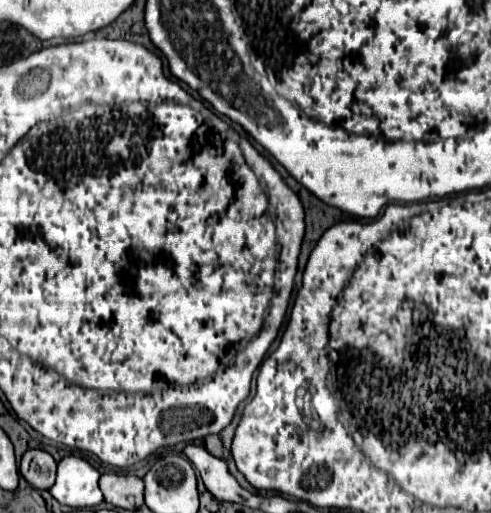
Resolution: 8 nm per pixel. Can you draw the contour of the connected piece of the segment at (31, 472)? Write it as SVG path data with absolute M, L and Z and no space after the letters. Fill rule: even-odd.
M28 450L20 464L22 476L38 490L50 490L56 480L56 460L44 450Z

